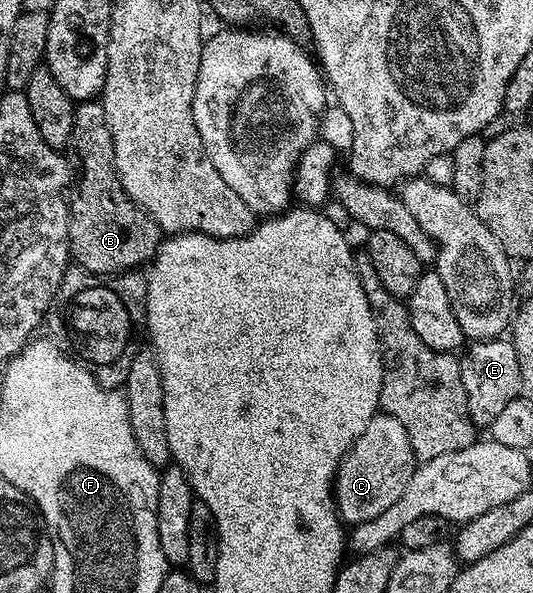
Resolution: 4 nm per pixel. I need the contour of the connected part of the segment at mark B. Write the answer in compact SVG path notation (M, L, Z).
M85 100L76 104L74 130L66 149L66 159L70 169L70 195L68 196L68 251L85 272L95 272L105 278L129 270L139 269L139 264L147 265L156 255L162 243L162 230L140 205L126 194L116 173L113 162L114 146L112 135L106 122L103 103Z

